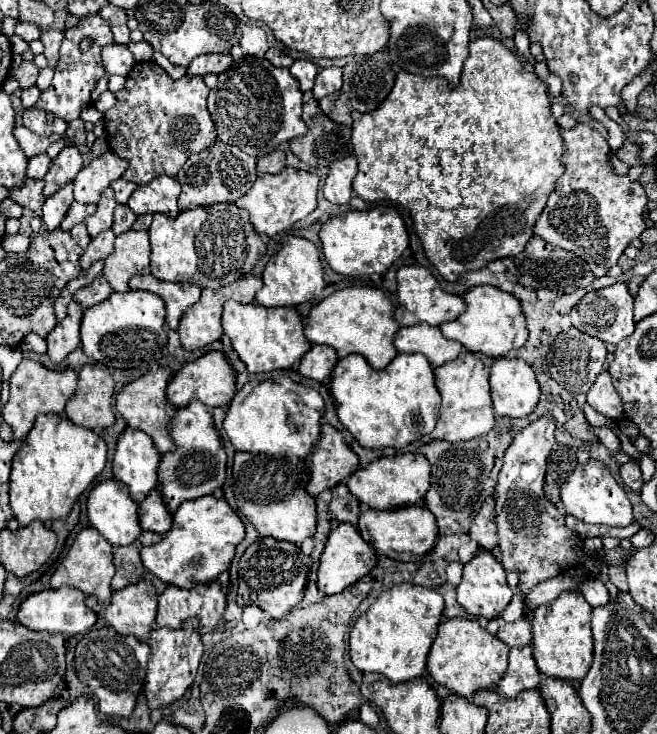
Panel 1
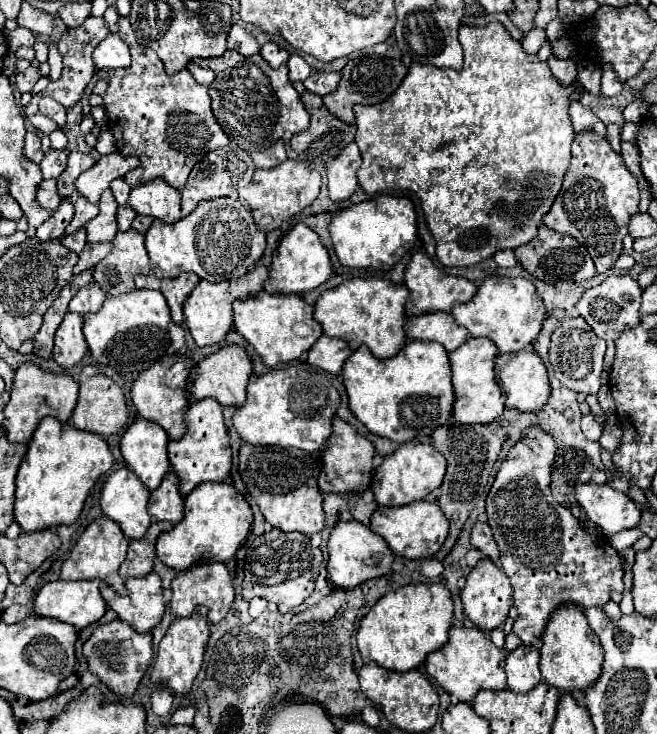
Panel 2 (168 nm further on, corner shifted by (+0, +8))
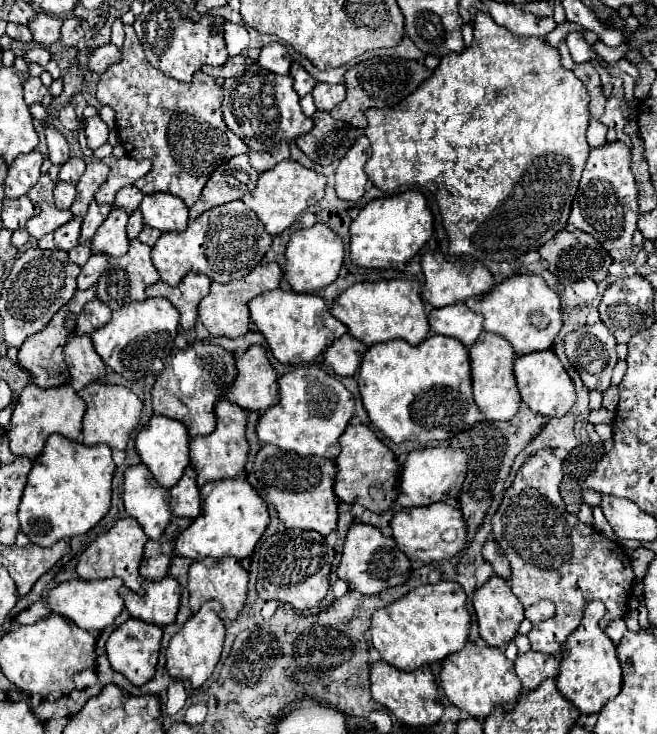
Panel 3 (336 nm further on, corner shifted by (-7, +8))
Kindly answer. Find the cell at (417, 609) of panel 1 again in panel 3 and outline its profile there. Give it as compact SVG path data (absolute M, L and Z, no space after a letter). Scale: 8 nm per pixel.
M440 581L434 585L430 585L430 583L420 585L412 591L408 591L402 599L394 601L392 605L376 609L372 615L370 635L372 635L374 649L382 655L382 659L386 663L390 663L392 667L402 669L402 671L414 671L420 665L438 663L444 657L448 657L450 653L460 651L468 641L468 623L470 623L470 615L466 609L466 593L462 591L462 587L458 583Z

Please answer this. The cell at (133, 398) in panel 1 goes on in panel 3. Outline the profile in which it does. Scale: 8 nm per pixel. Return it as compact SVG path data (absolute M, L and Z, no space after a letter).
M194 341L184 351L174 351L166 357L164 369L152 387L154 413L186 425L190 437L208 435L216 427L214 403L226 393L234 375L234 353L206 341Z

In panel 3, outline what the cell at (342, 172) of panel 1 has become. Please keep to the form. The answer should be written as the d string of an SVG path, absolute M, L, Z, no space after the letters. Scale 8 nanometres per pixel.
M362 135L344 155L336 169L336 195L344 201L360 201L364 195L364 185L368 181L364 173L364 163L370 157L370 143Z

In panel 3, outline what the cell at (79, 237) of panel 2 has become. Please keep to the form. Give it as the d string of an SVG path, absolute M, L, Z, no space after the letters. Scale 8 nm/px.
M86 241L86 243L80 243L80 245L76 245L74 249L70 249L70 259L74 261L74 263L78 263L78 265L84 265L86 261L88 261L88 257L92 255L92 251L90 251L90 241Z

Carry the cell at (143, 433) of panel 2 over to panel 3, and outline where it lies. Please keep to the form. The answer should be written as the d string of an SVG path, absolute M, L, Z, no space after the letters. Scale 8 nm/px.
M152 415L148 425L138 431L134 443L136 443L136 451L142 459L142 463L150 469L154 479L166 489L182 477L184 469L190 463L190 459L188 459L188 431L182 423L178 423L174 419L168 419L162 415Z

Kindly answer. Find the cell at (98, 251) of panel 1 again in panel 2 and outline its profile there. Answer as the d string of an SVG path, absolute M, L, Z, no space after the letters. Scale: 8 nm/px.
M87 243L79 255L79 261L77 261L73 273L79 275L85 269L93 269L103 257L107 257L109 251L111 251L111 243Z

